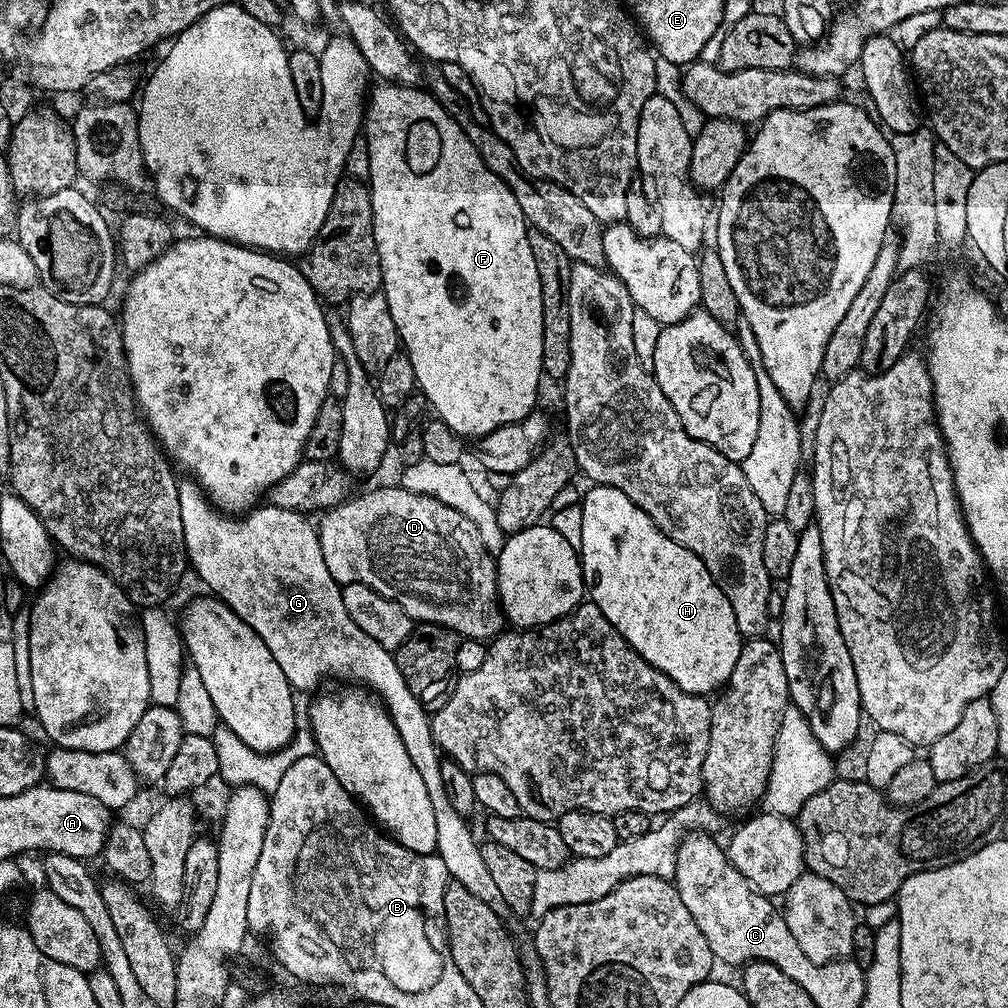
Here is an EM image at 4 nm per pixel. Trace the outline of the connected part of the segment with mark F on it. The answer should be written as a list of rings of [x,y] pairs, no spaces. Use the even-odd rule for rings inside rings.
[[[380,82],[371,89],[362,113],[362,137],[369,146],[369,176],[367,185],[372,193],[372,217],[374,218],[374,242],[378,246],[378,258],[382,266],[382,291],[390,306],[390,318],[394,320],[396,335],[403,351],[414,366],[416,388],[424,391],[432,403],[435,415],[461,438],[479,438],[507,424],[526,418],[537,407],[536,391],[542,381],[542,282],[538,282],[538,266],[530,250],[528,237],[530,225],[518,206],[518,198],[482,162],[474,142],[466,138],[462,126],[443,109],[435,97],[423,87],[407,84]]]

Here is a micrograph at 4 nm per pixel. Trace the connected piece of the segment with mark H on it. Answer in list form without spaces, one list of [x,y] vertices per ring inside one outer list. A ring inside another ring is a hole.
[[[597,484],[589,487],[589,489],[589,492],[585,491],[583,493],[578,504],[582,514],[582,542],[578,551],[580,565],[584,571],[584,586],[591,603],[596,604],[598,610],[602,610],[602,614],[606,614],[606,618],[612,623],[614,630],[618,630],[618,634],[622,634],[622,638],[626,638],[626,642],[630,647],[647,664],[662,670],[662,674],[666,674],[666,678],[673,680],[682,690],[686,690],[695,696],[707,697],[708,692],[713,691],[712,693],[715,693],[717,690],[723,689],[727,685],[730,674],[740,657],[742,637],[738,630],[738,622],[734,622],[734,610],[730,606],[724,591],[716,585],[716,577],[713,576],[710,570],[706,570],[706,566],[702,562],[702,558],[698,558],[698,554],[694,554],[689,548],[678,542],[674,542],[674,538],[667,536],[637,504],[630,502],[630,498],[626,498],[626,494],[622,494],[622,490],[611,488],[605,484]]]

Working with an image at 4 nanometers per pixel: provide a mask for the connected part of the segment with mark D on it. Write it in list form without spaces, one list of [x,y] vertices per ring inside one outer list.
[[[393,486],[393,488],[376,488],[373,492],[362,493],[361,496],[359,494],[353,495],[338,507],[327,509],[319,517],[319,520],[318,531],[322,557],[325,558],[326,567],[330,570],[330,574],[341,586],[346,584],[368,584],[378,594],[382,594],[386,598],[390,598],[398,606],[402,606],[404,613],[411,616],[413,621],[425,624],[441,624],[443,628],[449,628],[452,632],[459,632],[461,637],[470,640],[487,641],[501,631],[502,609],[496,595],[496,560],[493,553],[485,548],[481,533],[478,531],[478,525],[467,514],[454,510],[429,496],[423,496],[417,492]]]

